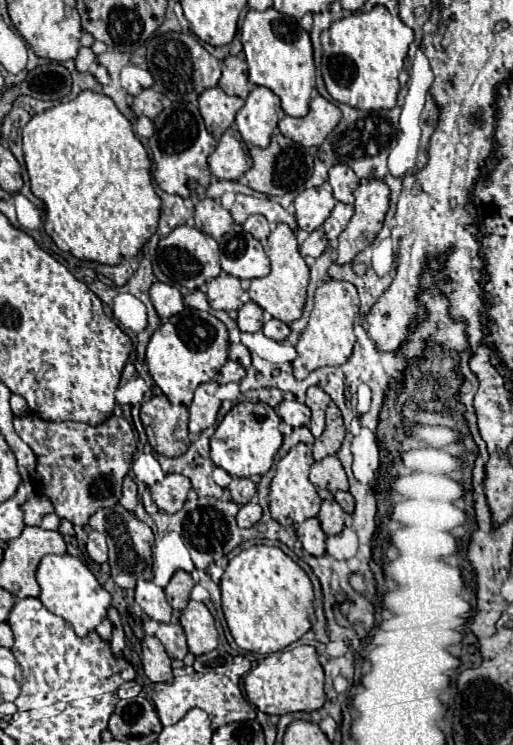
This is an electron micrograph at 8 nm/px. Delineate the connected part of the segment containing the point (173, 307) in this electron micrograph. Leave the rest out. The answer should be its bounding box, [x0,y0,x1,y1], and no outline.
[149,282,183,322]

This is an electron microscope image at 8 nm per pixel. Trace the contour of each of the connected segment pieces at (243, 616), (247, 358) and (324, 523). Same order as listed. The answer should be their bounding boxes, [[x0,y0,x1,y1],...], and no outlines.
[[221,546,315,654],[229,344,251,368],[317,502,345,536]]

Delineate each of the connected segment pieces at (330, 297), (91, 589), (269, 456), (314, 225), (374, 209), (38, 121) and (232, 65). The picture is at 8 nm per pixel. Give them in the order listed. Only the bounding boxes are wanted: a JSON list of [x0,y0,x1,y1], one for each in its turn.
[[291,280,359,380],[37,554,111,636],[211,402,281,478],[293,188,337,232],[337,180,389,264],[23,90,161,264],[219,56,251,100]]

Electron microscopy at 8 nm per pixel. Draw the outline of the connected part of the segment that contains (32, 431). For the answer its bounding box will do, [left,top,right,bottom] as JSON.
[13,414,135,526]

